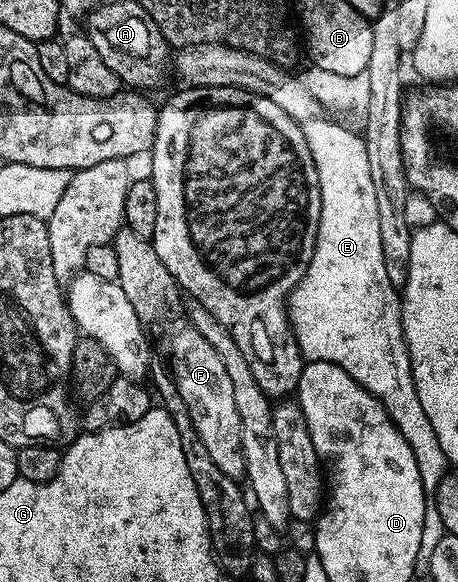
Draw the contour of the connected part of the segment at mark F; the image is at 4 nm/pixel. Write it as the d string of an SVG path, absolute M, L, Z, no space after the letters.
M190 324L179 326L171 334L171 363L169 363L171 375L175 380L177 390L181 392L181 397L188 405L190 419L193 426L201 436L201 441L205 444L206 451L209 452L210 459L213 460L226 476L233 479L242 479L245 475L245 456L241 448L241 424L237 416L237 403L233 400L233 384L229 381L229 372L225 372L225 363L221 361L221 356L213 349L213 344L201 336L195 327Z

